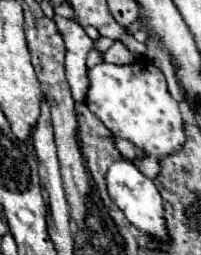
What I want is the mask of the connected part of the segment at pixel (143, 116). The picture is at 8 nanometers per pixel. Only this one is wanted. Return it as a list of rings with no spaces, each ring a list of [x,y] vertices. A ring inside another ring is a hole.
[[[141,60],[127,66],[115,64],[97,64],[89,68],[89,88],[85,104],[87,108],[119,138],[133,142],[139,148],[145,148],[149,156],[135,160],[135,166],[149,176],[155,178],[159,172],[159,160],[167,154],[177,152],[183,142],[183,120],[179,114],[179,104],[169,96],[165,76],[159,68],[155,68],[149,60]]]

